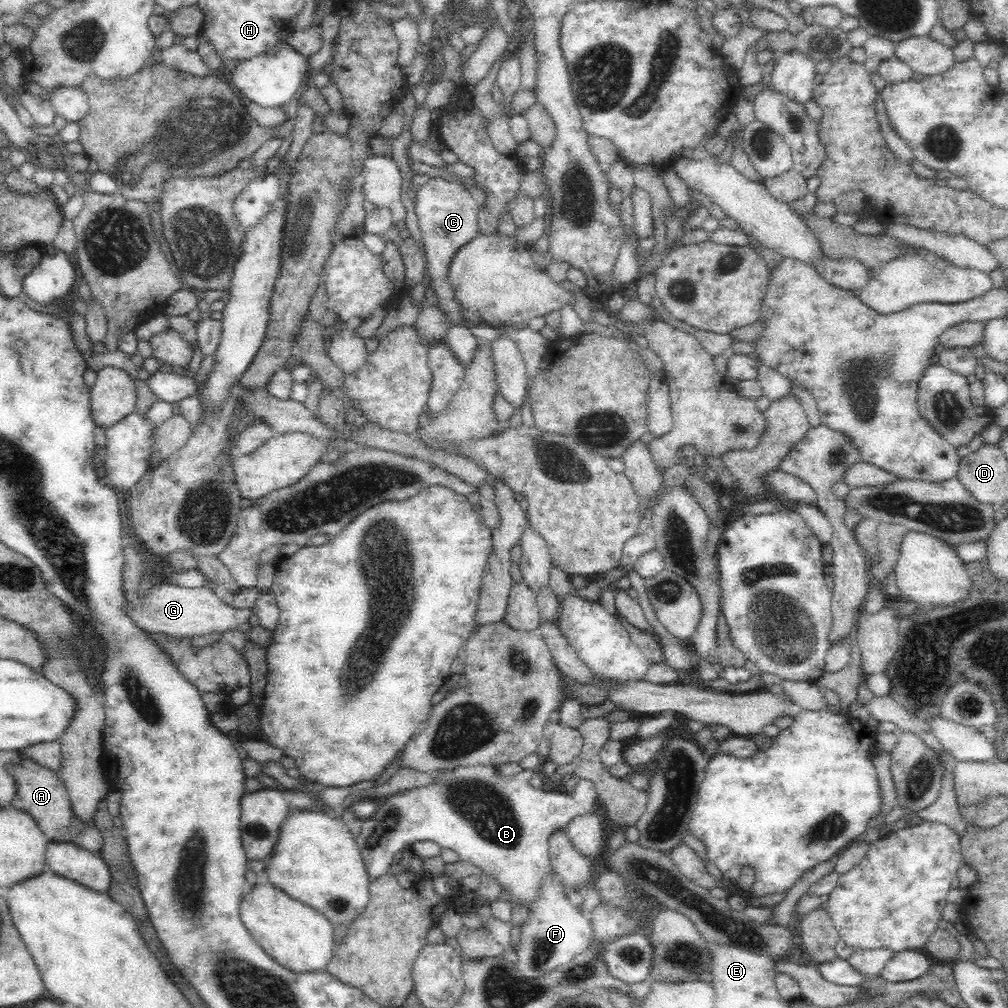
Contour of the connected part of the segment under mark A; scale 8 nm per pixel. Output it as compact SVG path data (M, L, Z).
M30 759L28 766L20 766L20 768L11 768L10 766L10 770L18 781L18 792L16 792L12 807L29 814L36 821L44 839L49 843L72 843L73 810L66 789L59 777L52 770L40 766L32 759Z

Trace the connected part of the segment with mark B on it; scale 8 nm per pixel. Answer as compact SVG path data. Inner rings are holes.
M490 762L448 765L447 767L440 767L439 769L434 769L430 772L431 778L427 783L422 783L421 785L413 787L404 787L403 789L394 791L392 794L385 796L383 799L376 801L377 807L375 813L372 814L370 818L362 820L360 834L355 837L355 844L360 849L362 858L364 859L366 868L368 869L368 874L370 874L370 878L375 879L376 877L390 872L390 863L393 862L392 856L395 852L411 847L412 844L415 844L418 841L429 841L436 843L439 847L454 850L454 852L458 853L460 860L472 862L476 864L476 866L483 868L486 874L490 874L494 878L497 878L503 888L508 888L508 890L510 890L510 900L517 900L518 902L524 902L524 904L530 904L539 878L549 869L547 864L550 863L549 845L552 838L556 834L567 833L567 828L570 826L570 822L574 821L574 818L592 818L592 816L597 816L599 814L598 790L596 790L596 785L592 782L592 780L588 778L580 778L578 783L569 792L565 792L560 788L545 792L538 788L534 788L534 786L530 784L532 773L533 770L522 769L522 771L517 774L504 774L504 772L500 770L500 764Z

